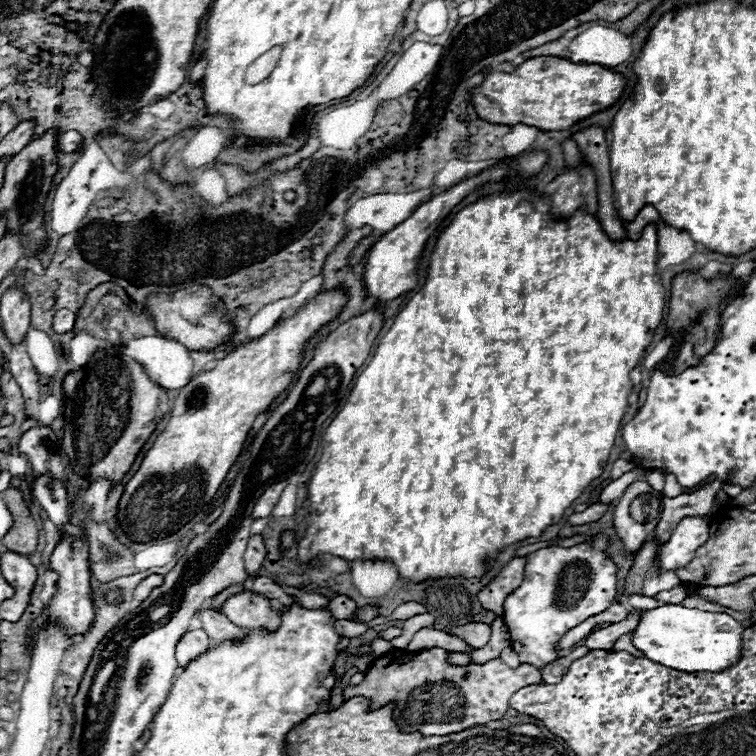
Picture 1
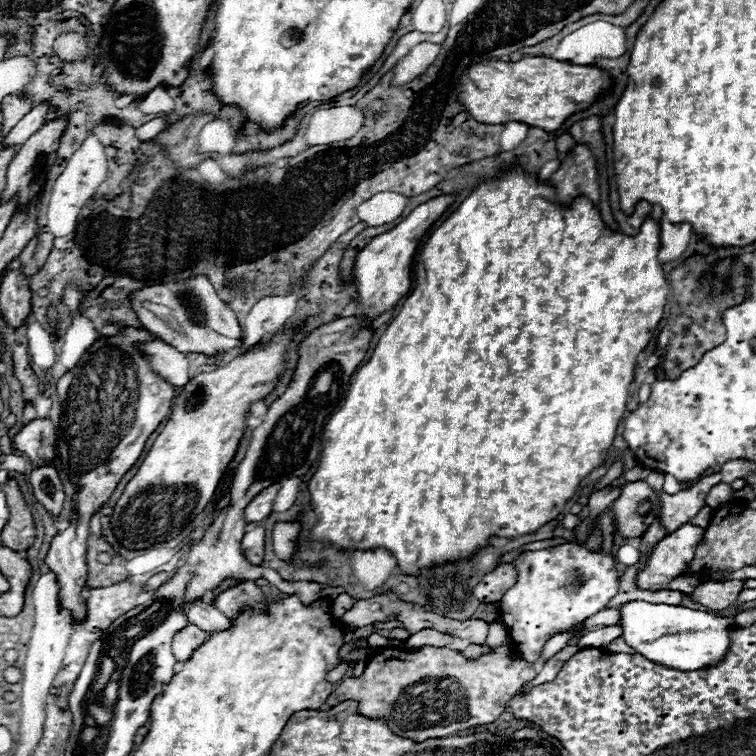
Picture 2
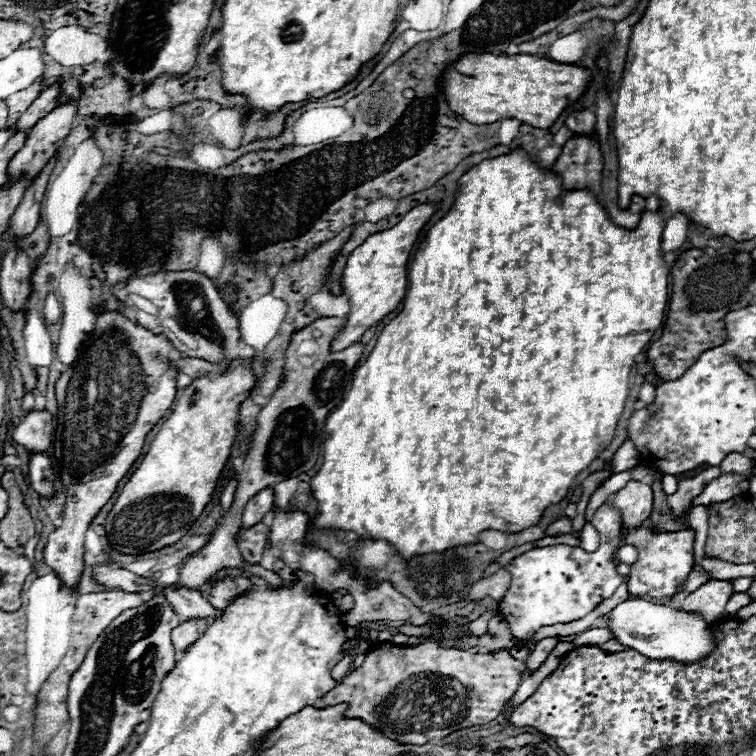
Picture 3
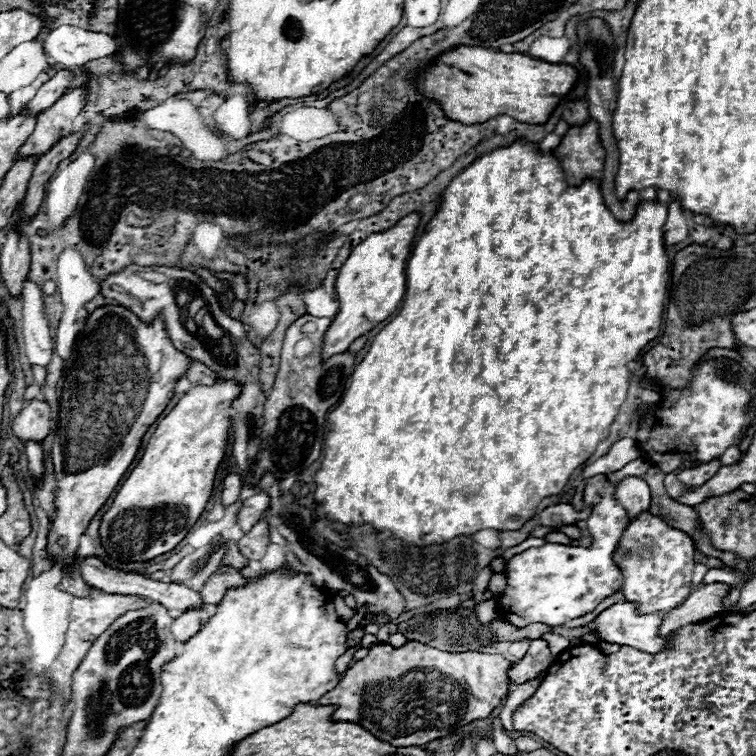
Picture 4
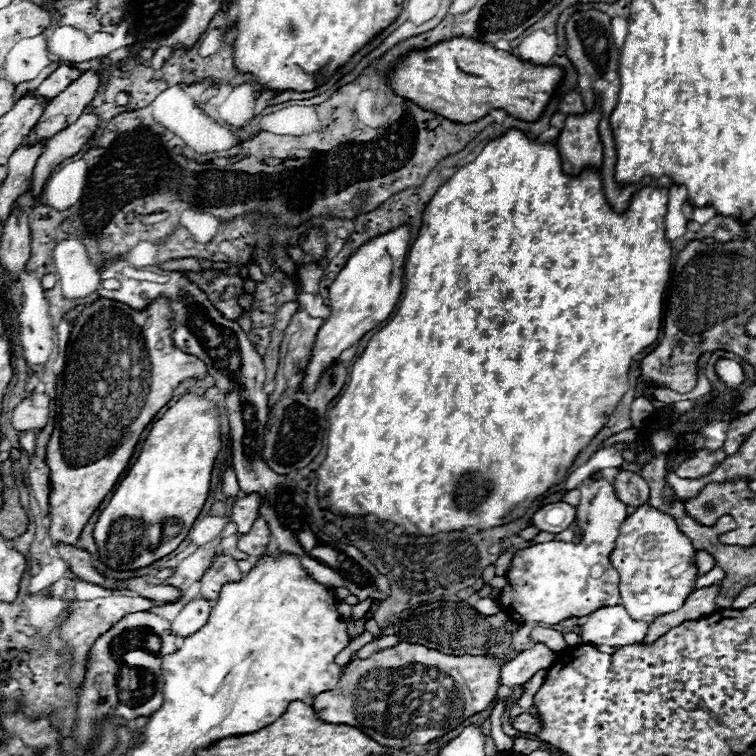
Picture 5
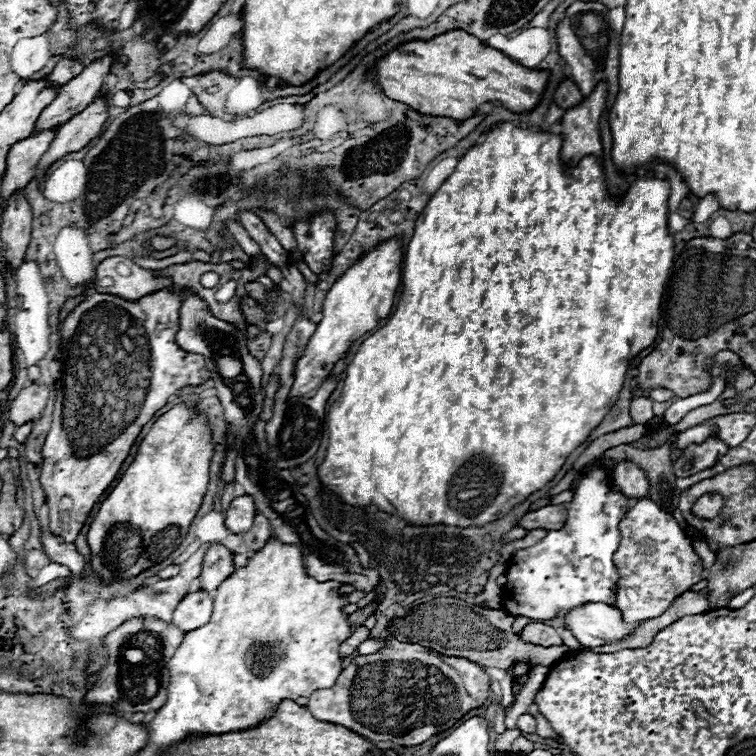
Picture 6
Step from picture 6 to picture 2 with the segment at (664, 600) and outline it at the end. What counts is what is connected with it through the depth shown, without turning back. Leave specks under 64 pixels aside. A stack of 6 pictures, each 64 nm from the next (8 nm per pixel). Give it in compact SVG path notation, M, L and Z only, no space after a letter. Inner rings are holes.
M682 524L676 532L664 536L650 552L648 562L636 576L638 590L666 590L668 584L682 576L690 566L696 546L702 540L704 530L698 526Z

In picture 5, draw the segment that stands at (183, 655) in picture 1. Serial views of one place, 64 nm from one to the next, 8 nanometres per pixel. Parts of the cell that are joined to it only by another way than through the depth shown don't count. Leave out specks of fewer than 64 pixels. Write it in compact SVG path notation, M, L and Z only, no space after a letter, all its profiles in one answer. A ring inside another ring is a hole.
M192 598L188 600L182 610L178 612L178 616L172 620L172 632L186 638L190 636L192 632L200 630L208 618L210 618L210 612L212 612L212 600L206 600L206 598Z

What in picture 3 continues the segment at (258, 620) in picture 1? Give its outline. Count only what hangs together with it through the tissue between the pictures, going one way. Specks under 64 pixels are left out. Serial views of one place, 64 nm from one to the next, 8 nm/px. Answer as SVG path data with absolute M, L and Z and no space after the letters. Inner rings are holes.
M216 578L210 584L210 594L208 594L208 602L218 608L224 610L228 606L228 602L238 596L240 592L252 588L252 582L248 578Z

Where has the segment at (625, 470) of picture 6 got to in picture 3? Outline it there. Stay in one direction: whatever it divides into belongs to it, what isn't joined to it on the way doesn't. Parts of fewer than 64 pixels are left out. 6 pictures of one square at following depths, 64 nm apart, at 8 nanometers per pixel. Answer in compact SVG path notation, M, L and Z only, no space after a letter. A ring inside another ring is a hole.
M630 480L622 490L614 494L614 504L622 512L622 520L628 528L640 526L644 520L648 520L652 512L652 488L650 484Z

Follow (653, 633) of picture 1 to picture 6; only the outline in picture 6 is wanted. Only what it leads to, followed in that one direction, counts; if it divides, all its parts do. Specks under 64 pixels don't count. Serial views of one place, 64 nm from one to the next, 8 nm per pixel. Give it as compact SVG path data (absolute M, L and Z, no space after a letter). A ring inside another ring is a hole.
M580 604L564 614L566 628L582 648L612 644L624 638L632 628L622 622L620 612L608 604Z

